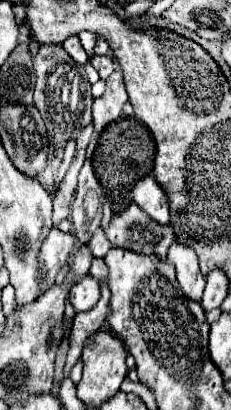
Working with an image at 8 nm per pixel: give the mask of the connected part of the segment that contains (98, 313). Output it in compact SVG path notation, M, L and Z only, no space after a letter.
M102 282L100 290L102 290L102 296L100 296L98 304L90 312L78 314L78 318L74 318L74 326L72 326L70 338L68 338L70 350L68 350L68 360L66 360L66 366L64 366L64 376L68 376L70 368L78 362L82 346L84 346L84 340L88 338L88 334L94 334L96 330L100 330L102 324L108 318L108 312L110 312L110 306L108 306L108 300L110 300L108 284Z

